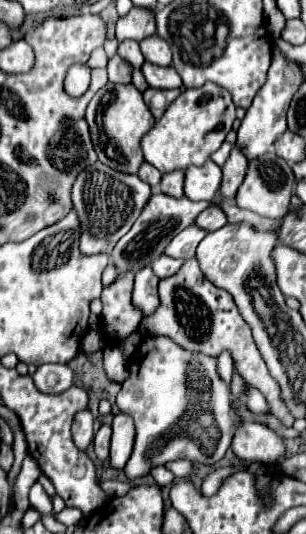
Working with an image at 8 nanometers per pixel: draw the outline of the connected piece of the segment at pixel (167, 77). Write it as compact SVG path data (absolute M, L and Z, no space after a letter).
M151 62L143 64L143 76L147 78L147 84L151 88L159 88L159 90L171 90L171 88L181 88L181 78L175 72L173 66L167 68L159 68Z

